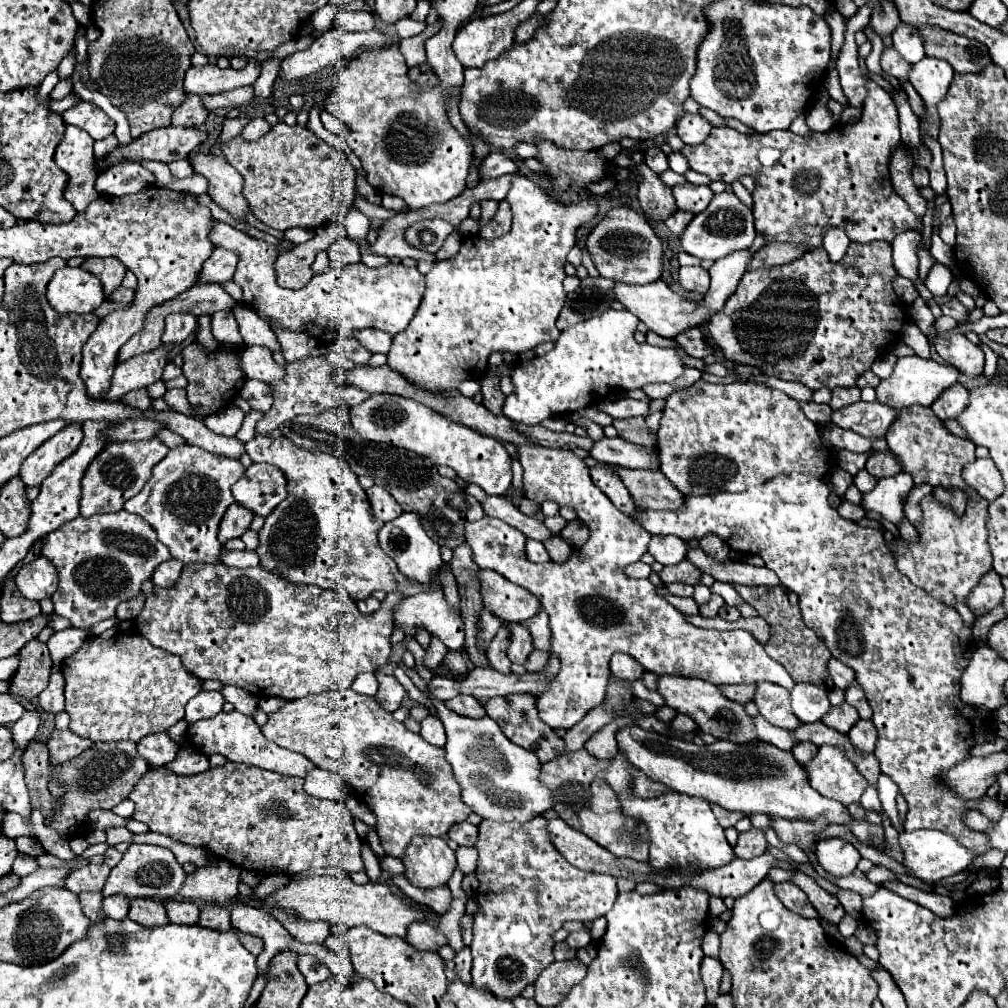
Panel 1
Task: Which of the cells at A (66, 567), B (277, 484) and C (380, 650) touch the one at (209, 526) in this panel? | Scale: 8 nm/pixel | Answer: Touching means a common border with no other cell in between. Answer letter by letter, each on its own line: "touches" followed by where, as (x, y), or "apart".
A: touches (152, 528)
B: touches (234, 483)
C: touches (202, 564)

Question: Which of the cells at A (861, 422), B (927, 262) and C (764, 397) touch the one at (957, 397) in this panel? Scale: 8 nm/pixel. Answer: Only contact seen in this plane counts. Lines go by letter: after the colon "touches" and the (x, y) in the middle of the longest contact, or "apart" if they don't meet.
A: apart
B: apart
C: apart

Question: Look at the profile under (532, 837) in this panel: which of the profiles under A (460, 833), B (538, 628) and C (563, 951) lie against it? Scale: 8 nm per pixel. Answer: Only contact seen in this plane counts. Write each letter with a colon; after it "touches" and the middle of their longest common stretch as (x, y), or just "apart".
A: touches (477, 835)
B: apart
C: touches (552, 952)

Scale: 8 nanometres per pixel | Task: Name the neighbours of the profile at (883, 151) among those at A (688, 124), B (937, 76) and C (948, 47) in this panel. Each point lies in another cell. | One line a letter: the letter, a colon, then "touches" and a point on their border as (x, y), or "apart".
A: touches (702, 141)
B: apart
C: apart

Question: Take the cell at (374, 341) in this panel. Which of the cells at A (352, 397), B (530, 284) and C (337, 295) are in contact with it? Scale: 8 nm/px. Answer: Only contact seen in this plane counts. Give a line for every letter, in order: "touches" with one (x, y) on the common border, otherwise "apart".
A: apart
B: touches (391, 345)
C: touches (374, 328)

